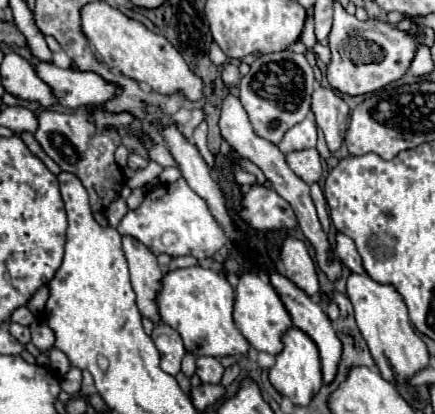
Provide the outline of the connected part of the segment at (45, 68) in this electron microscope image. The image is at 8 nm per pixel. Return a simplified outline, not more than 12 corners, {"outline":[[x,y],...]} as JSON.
{"outline":[[37,63],[35,73],[69,109],[119,93],[95,73]]}

